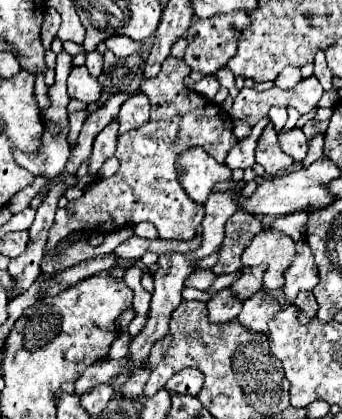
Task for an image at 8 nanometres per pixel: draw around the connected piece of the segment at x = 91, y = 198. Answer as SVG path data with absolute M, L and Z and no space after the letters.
M170 55L156 77L148 77L140 83L140 91L152 105L150 121L144 127L118 137L116 157L120 161L120 169L110 179L94 181L80 199L74 199L64 209L56 211L56 221L48 233L46 249L52 249L68 233L108 233L140 221L154 223L162 239L188 241L196 237L204 217L204 207L190 197L182 197L174 163L184 149L194 145L202 145L212 157L224 163L238 139L234 135L232 121L222 115L226 113L224 107L184 85L184 77L188 75L188 65Z

